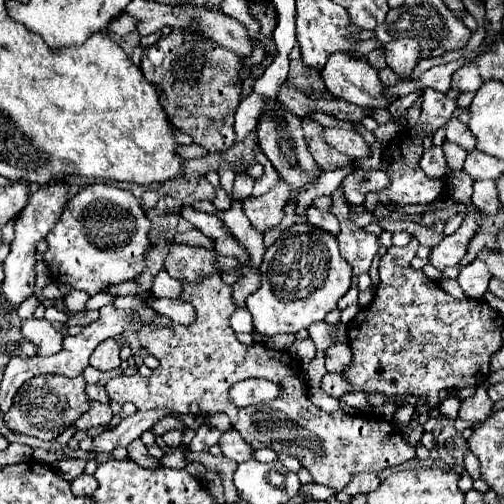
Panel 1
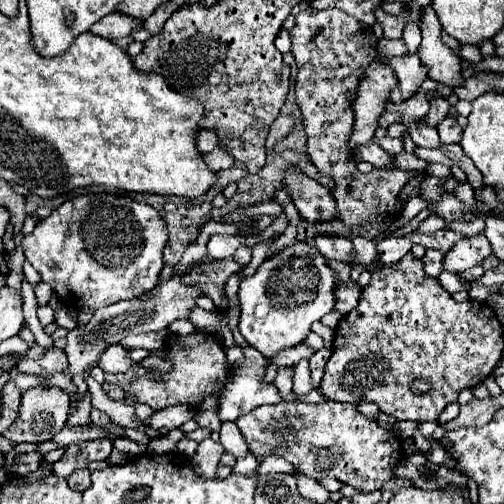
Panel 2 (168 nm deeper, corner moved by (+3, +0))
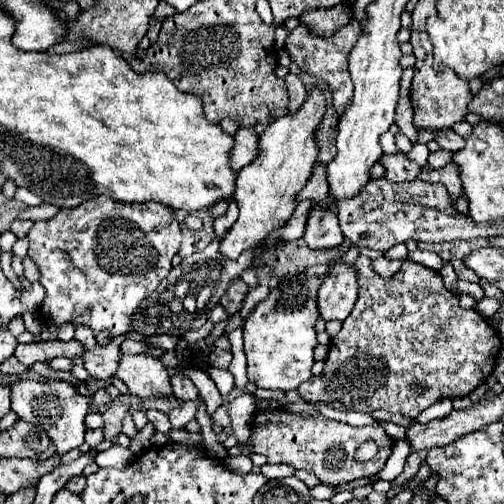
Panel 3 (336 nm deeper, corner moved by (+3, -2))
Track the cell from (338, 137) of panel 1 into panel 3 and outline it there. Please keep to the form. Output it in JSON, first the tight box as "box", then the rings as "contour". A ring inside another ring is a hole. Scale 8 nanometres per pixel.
{"box":[378,151,420,183],"contour":[[[402,151],[392,153],[392,155],[384,153],[378,159],[378,163],[386,169],[386,179],[394,181],[394,183],[410,181],[410,179],[416,179],[420,175],[420,167],[414,161],[410,161],[406,157],[406,153],[402,153]]]}

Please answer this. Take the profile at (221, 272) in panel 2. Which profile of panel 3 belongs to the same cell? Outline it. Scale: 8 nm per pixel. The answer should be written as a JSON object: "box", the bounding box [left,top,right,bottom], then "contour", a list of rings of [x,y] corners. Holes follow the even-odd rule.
{"box":[220,279,248,315],"contour":[[[234,279],[234,281],[228,285],[228,291],[226,291],[224,297],[220,299],[220,305],[228,311],[228,315],[234,315],[234,313],[240,311],[246,289],[248,289],[248,287],[246,287],[246,283],[244,283],[242,279]]]}

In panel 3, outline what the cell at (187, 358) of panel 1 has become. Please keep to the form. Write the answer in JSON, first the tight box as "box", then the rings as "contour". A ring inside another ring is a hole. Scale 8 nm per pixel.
{"box":[250,409,392,485],"contour":[[[266,409],[258,411],[252,423],[252,435],[250,435],[250,451],[266,455],[268,463],[288,463],[296,469],[312,471],[322,483],[336,485],[336,483],[348,483],[362,477],[372,477],[382,471],[386,465],[386,459],[392,451],[392,437],[380,427],[380,425],[368,425],[368,427],[352,427],[348,423],[328,421],[322,415],[300,415],[300,413],[288,413],[286,409]],[[364,441],[378,443],[378,455],[372,461],[356,461],[354,453],[358,445]]]}

